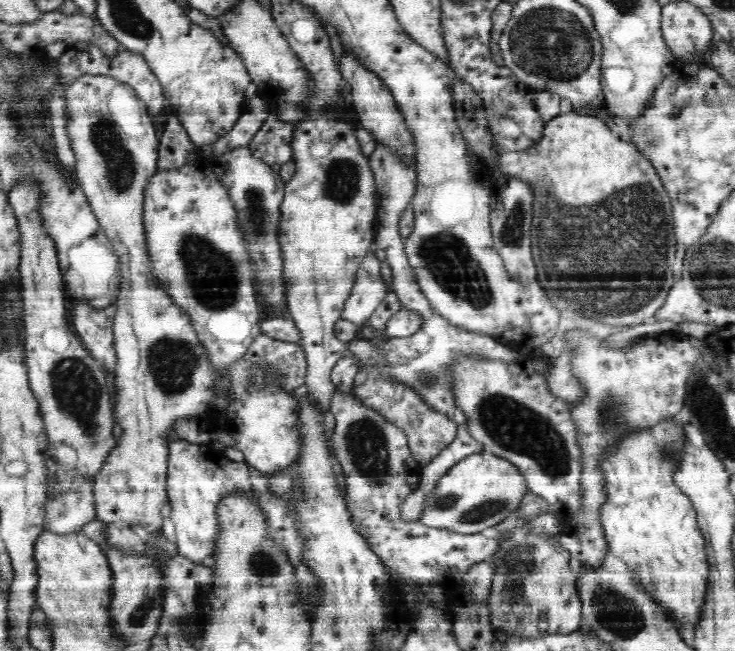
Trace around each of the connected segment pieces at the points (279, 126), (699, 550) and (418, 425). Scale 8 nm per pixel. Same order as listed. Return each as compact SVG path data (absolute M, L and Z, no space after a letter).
M272 110L250 142L249 149L264 164L286 164L294 158L298 125L280 120Z
M662 422L652 430L640 432L624 440L622 448L604 462L604 472L608 479L608 502L602 510L602 523L606 529L609 553L612 560L620 562L628 573L640 584L640 589L650 597L664 614L680 626L693 628L701 626L711 592L711 558L708 539L698 525L698 511L686 493L671 479L671 472L679 458L679 448L683 444L684 429L681 424Z
M363 368L358 370L356 382L354 382L356 399L361 401L366 408L382 415L387 422L407 436L413 460L420 464L427 463L456 438L454 422L430 410L409 388L404 388L389 380L386 382L375 374L376 372L367 372Z

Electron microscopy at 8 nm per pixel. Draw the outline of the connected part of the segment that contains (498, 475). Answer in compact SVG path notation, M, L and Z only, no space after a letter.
M485 450L459 460L425 492L415 522L452 534L473 535L504 520L518 508L527 486L520 471L507 460Z

